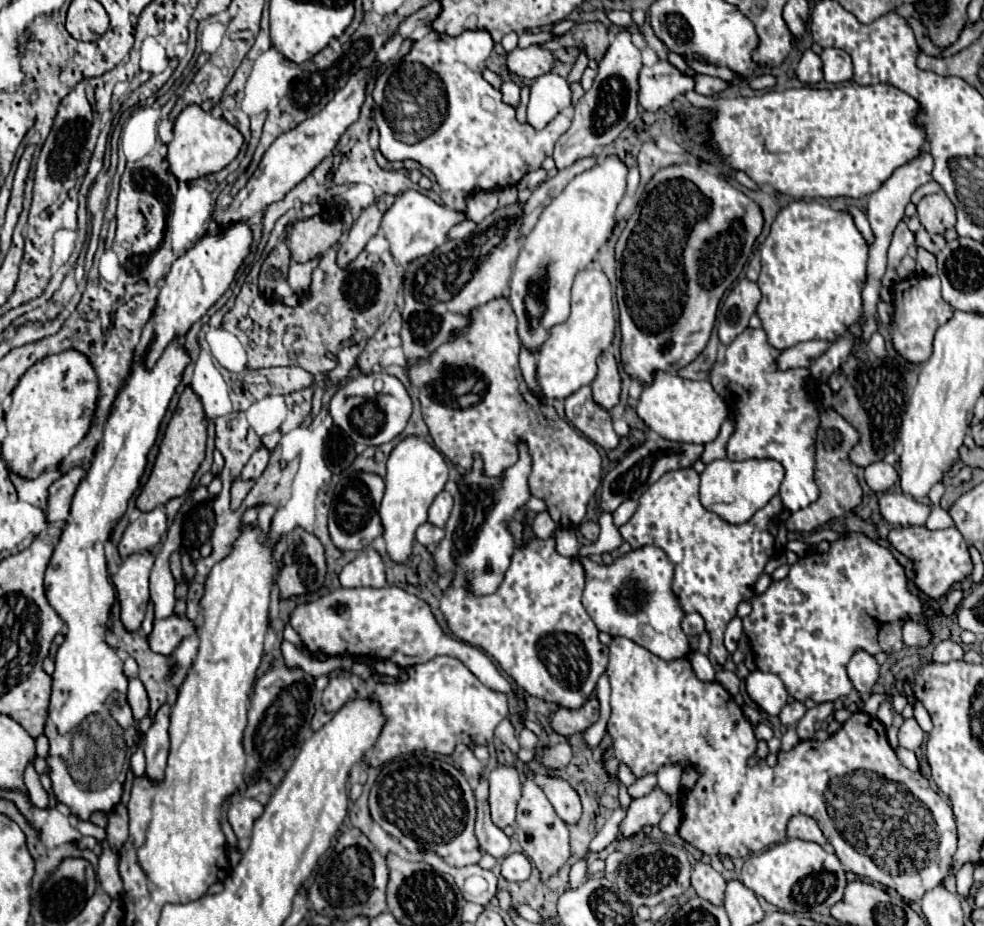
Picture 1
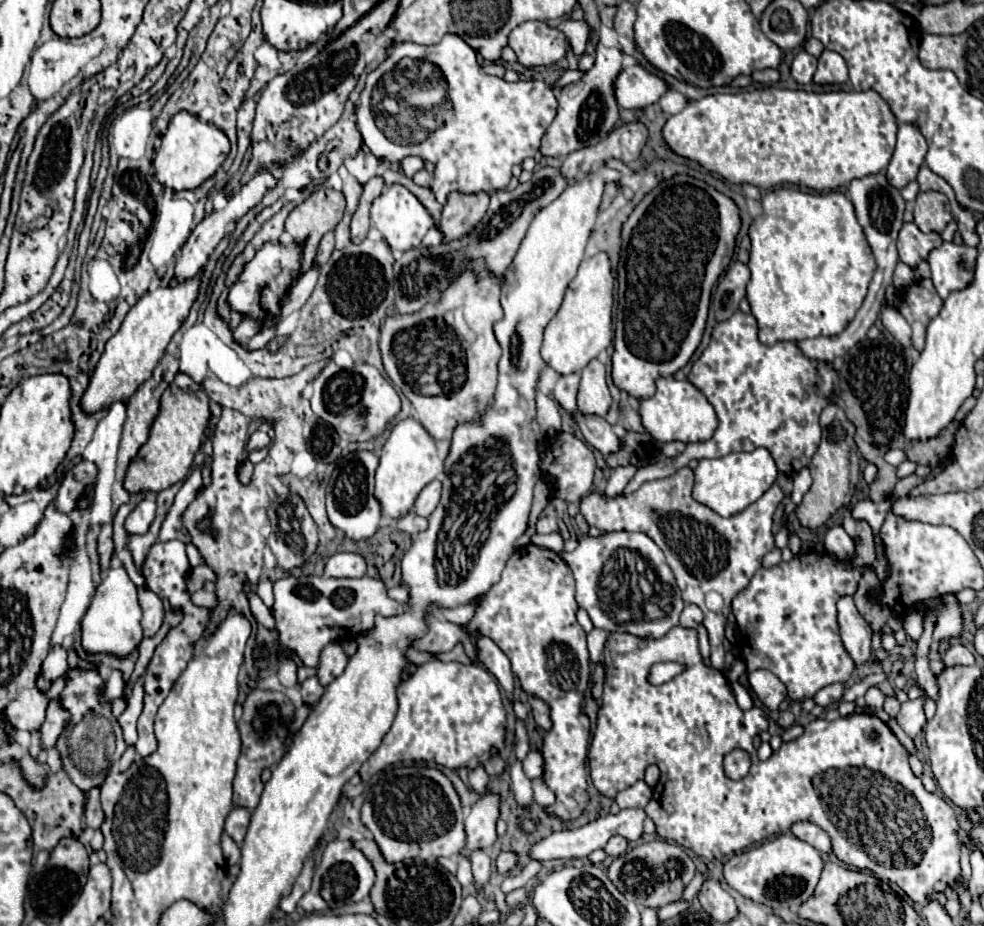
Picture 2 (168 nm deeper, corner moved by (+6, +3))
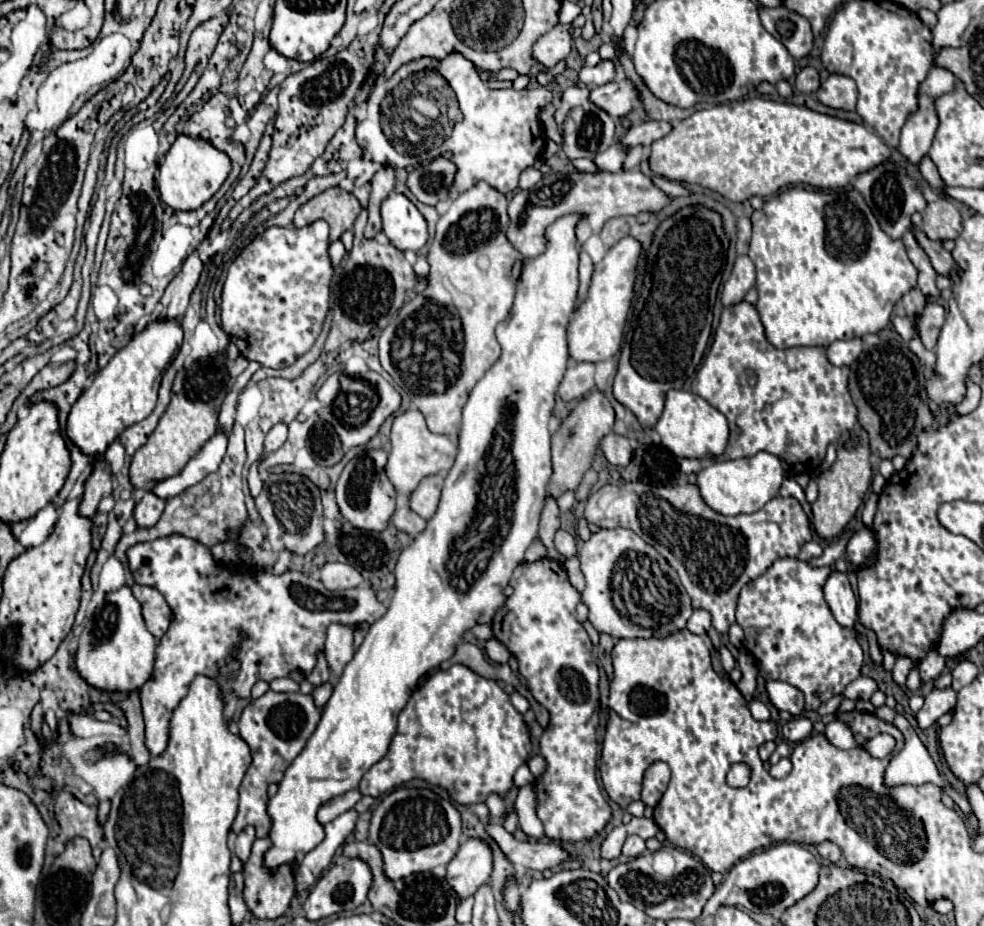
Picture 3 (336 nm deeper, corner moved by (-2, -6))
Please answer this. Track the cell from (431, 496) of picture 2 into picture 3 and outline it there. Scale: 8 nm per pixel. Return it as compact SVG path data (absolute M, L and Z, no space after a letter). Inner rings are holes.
M428 475L428 479L420 481L420 487L410 495L410 509L416 511L420 517L430 519L436 513L440 491L442 491L444 475Z

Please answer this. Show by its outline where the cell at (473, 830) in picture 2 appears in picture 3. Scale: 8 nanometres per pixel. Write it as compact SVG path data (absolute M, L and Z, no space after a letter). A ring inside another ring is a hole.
M466 839L452 861L446 865L448 885L456 891L456 897L464 901L474 895L480 885L488 881L492 873L492 849L480 839Z

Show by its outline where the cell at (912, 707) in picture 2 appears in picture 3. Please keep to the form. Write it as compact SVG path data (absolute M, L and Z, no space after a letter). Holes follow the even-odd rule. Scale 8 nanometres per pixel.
M952 687L934 689L932 693L928 693L924 699L924 707L916 713L916 721L918 721L920 729L930 727L938 717L952 711L956 707L956 695L958 693Z

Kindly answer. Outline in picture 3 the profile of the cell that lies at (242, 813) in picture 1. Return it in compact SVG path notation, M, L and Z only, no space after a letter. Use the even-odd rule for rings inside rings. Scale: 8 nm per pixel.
M246 827L244 831L238 833L238 839L236 839L236 855L238 855L238 859L240 859L242 863L248 859L248 855L250 855L250 847L252 847L254 839L256 839L256 835L254 835L254 827Z

